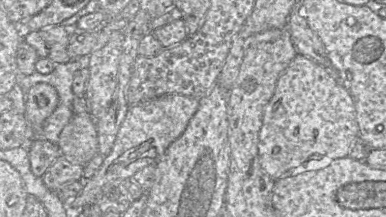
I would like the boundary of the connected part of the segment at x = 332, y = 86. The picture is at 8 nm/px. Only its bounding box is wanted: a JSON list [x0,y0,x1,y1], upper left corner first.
[258,53,359,181]

